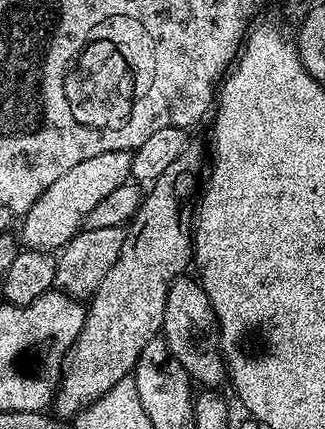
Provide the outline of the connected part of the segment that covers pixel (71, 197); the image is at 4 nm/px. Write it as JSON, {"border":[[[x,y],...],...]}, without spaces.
{"border":[[[115,150],[114,152],[102,152],[102,156],[90,156],[90,160],[82,160],[82,164],[76,165],[74,168],[70,168],[70,172],[65,172],[63,176],[58,176],[58,180],[54,180],[54,184],[50,184],[50,188],[46,188],[46,192],[42,192],[42,196],[38,196],[38,200],[33,206],[28,209],[27,214],[23,215],[22,221],[24,222],[18,229],[18,238],[21,243],[27,249],[30,250],[47,250],[49,252],[59,251],[65,244],[67,244],[70,239],[79,234],[82,227],[84,226],[84,221],[88,213],[93,211],[97,204],[102,204],[102,200],[106,196],[110,196],[110,192],[114,192],[114,188],[122,188],[122,184],[132,178],[132,156],[127,150]]]}

